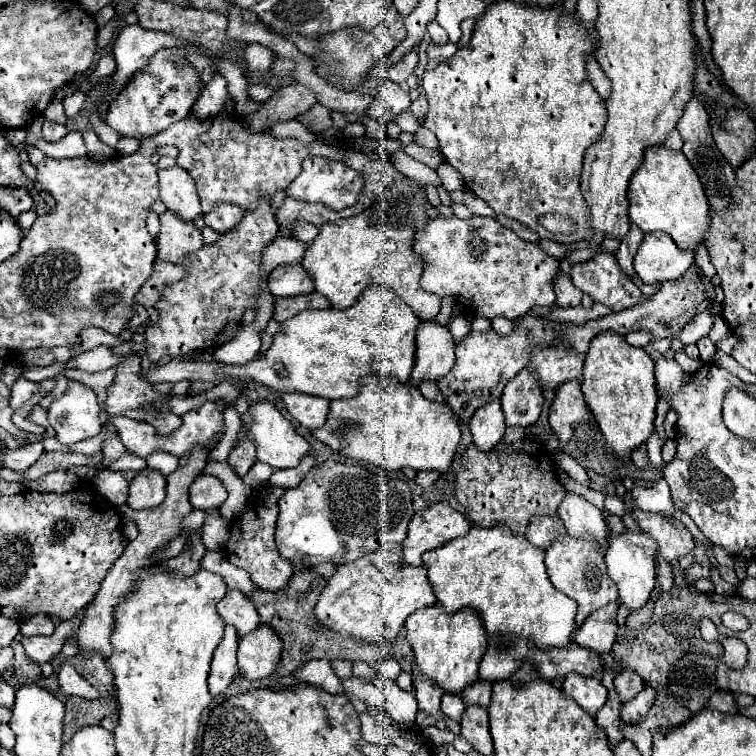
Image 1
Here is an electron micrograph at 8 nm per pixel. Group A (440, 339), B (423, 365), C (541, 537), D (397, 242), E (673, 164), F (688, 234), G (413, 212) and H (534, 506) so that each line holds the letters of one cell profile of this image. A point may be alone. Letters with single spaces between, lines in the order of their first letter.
A B
C
D G
E F
H

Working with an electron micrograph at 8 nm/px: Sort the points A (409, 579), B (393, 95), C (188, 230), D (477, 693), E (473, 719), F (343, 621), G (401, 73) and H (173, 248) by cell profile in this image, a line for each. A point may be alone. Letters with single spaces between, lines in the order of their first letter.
A F
B
C H
D
E
G

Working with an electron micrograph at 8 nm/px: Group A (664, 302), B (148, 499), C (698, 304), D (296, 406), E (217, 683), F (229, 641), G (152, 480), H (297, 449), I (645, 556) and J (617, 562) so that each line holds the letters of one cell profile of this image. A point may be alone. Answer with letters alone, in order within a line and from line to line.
A C
B G
D
E F
H
I J

